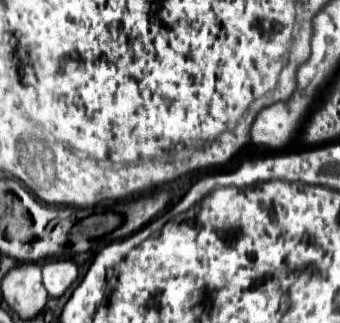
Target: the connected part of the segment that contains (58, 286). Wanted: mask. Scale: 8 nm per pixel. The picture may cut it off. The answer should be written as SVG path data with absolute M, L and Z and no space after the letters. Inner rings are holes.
M58 258L42 264L42 278L48 294L52 298L62 296L70 284L78 278L78 266L72 258Z

